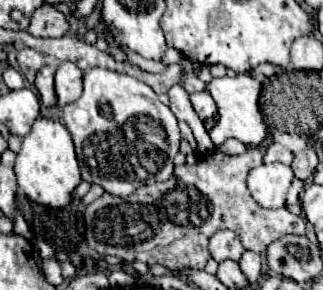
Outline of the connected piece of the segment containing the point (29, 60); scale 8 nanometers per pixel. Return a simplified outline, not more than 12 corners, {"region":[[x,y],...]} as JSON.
{"region":[[24,47],[18,51],[20,73],[32,83],[44,65],[38,51]]}

